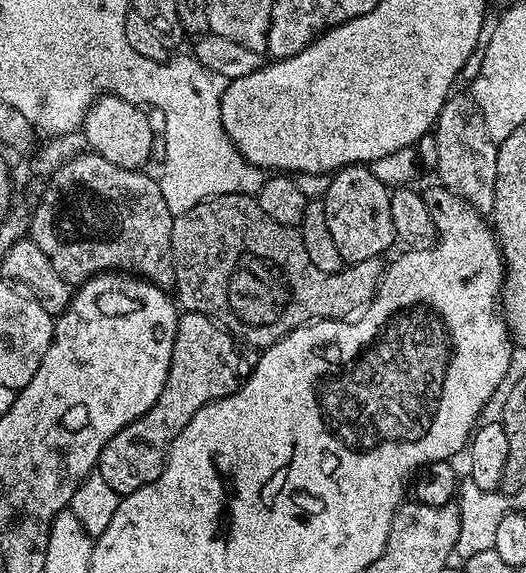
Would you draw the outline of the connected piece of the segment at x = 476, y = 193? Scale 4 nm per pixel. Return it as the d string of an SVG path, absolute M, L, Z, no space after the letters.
M450 95L449 101L443 106L439 114L433 136L438 147L438 164L435 175L438 176L440 187L446 188L450 194L463 198L465 203L482 214L492 213L495 206L495 178L497 177L497 145L498 141L487 134L487 122L483 122L483 114L472 95Z

